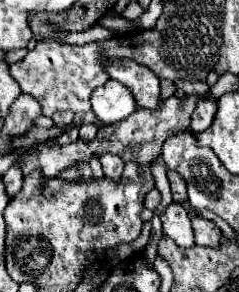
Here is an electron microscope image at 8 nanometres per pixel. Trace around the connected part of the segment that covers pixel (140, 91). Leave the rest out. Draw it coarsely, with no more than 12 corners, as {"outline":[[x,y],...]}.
{"outline":[[129,61],[107,63],[111,79],[131,89],[139,109],[161,109],[159,79]]}

